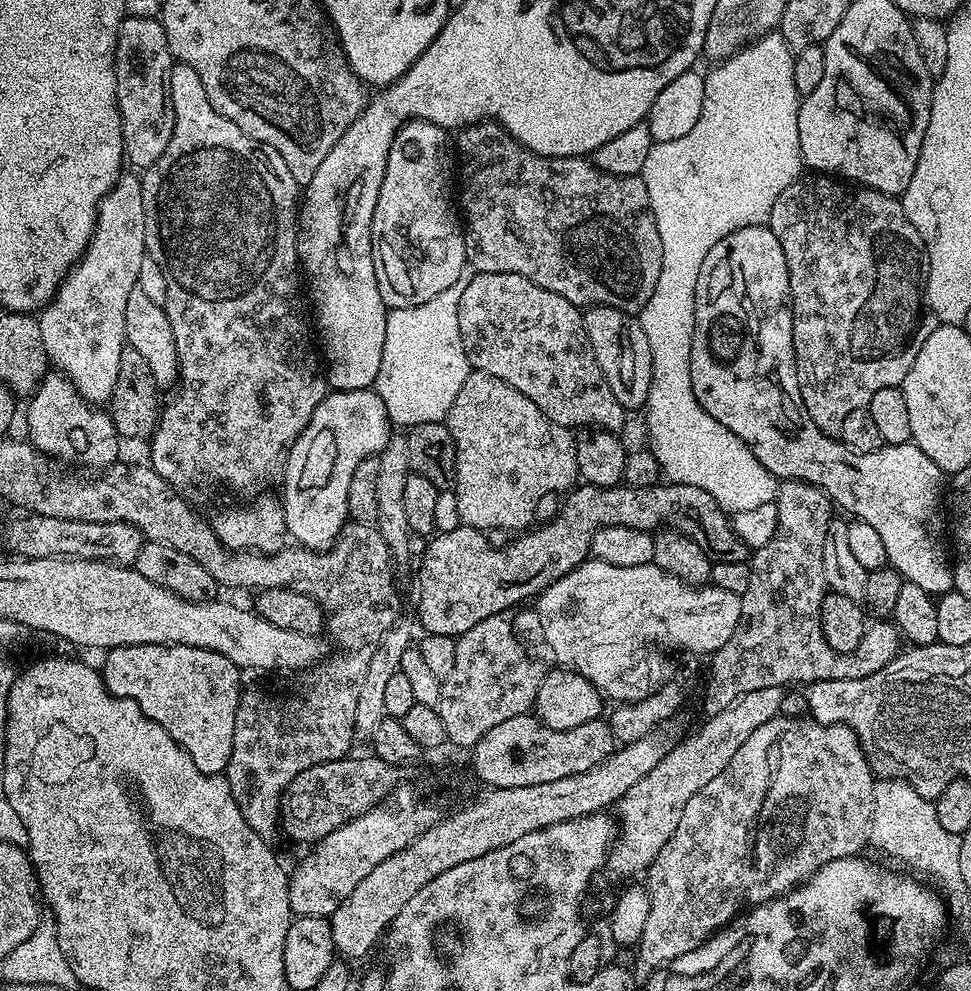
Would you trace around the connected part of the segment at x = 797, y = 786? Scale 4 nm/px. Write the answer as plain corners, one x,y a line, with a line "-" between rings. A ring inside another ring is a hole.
775,716
770,722
758,726
742,746
726,762
726,770
718,774
718,778
710,778
698,794
686,802
682,810
682,818
678,818
678,830
670,834
670,842
658,850
658,858
648,868
646,887
650,894
650,914
646,917
646,930
642,930
642,938
638,945
640,956
651,966
668,966
672,961
682,958
690,950
702,946
722,928
728,927
737,916
749,906
765,904
778,896
792,891
804,883
812,873
817,872
826,862
834,862
847,856
860,856
864,847
869,847
872,835
872,803
874,802
874,786
876,780
872,776
872,768
868,765
869,753
866,751
856,728
848,728
845,724
820,724
813,718
797,718
794,716

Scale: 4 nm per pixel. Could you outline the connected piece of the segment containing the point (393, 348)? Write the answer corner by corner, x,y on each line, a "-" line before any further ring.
466,266
458,282
442,290
442,294
430,298
430,302
417,308
393,308
389,311
386,318
386,346
382,350
382,366
378,370
375,387
388,408
388,418
393,425
447,421
450,406
454,406
454,398
458,398
458,390
462,390
462,382
466,382
470,371
468,355
462,346
462,334
458,330
458,306
462,290
470,286
473,275
473,269

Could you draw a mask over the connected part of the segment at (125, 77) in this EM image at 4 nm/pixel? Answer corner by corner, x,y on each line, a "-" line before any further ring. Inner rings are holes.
125,15
124,21
120,24
120,29
116,35
116,105
120,111
120,125
122,126
122,138
124,139
124,155
129,165
140,168
136,170
146,170
150,166
154,166
154,162
158,162
158,158
162,158
162,154
166,150
166,146
172,137
172,121
169,113
166,111
166,101
168,99
168,72
174,63
174,57
170,46
166,42
166,30
160,25
157,17
138,18
137,16

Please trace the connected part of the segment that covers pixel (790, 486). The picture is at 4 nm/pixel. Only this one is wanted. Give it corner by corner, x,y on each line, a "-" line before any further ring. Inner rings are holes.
786,480
777,487
774,501
778,510
778,530
766,546
755,549
750,556
750,586
740,597
742,614
736,632
730,642
719,652
711,653
712,669
708,672
708,689
704,692
705,713
726,712
740,697
754,690
766,690
766,686
807,686
819,680
857,680
882,670
902,651
902,637
895,623
888,622
884,628
884,649
880,656
860,656
836,652
822,634
820,611
828,583
822,566
822,546
826,546
828,527
834,519
832,499
812,484
802,480

